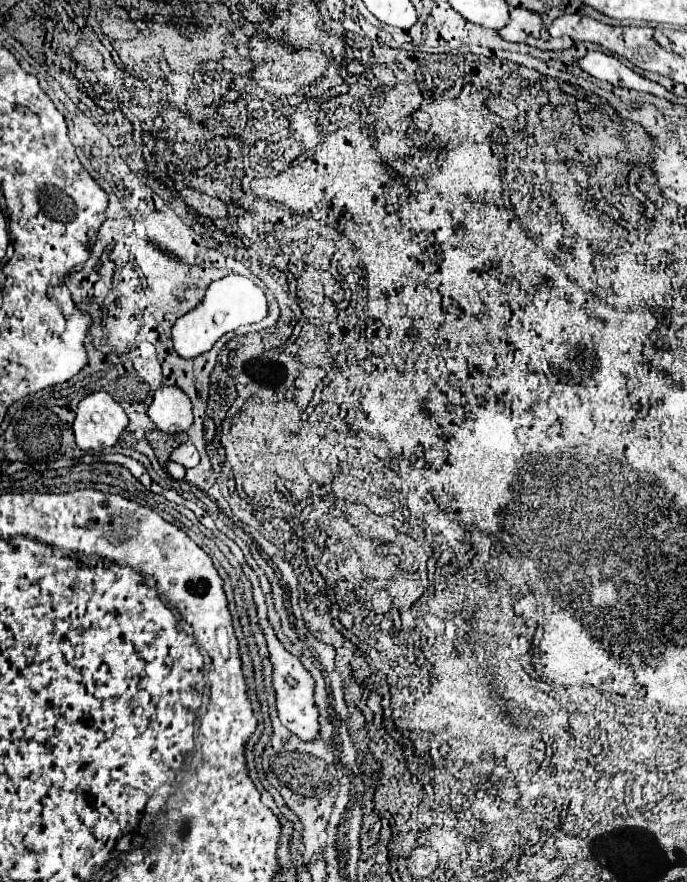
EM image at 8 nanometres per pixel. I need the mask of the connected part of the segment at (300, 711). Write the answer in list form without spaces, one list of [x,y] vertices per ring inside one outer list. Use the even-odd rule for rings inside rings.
[[[170,489],[170,491],[164,491],[164,497],[170,499],[170,501],[180,501],[180,505],[192,509],[194,515],[200,519],[200,523],[202,523],[204,527],[208,527],[208,529],[210,529],[218,539],[222,539],[222,541],[230,547],[230,551],[236,555],[236,559],[238,559],[238,563],[242,565],[246,577],[252,581],[252,587],[254,587],[254,601],[256,601],[256,605],[258,605],[260,627],[262,627],[262,631],[264,631],[264,635],[266,635],[266,639],[268,639],[268,651],[270,651],[270,659],[272,659],[272,665],[274,665],[272,685],[274,685],[274,689],[276,689],[278,717],[280,717],[282,725],[284,725],[286,729],[290,729],[298,739],[306,741],[306,743],[308,743],[308,741],[316,741],[316,737],[318,737],[318,733],[320,733],[320,721],[318,721],[320,713],[318,713],[318,707],[316,707],[316,701],[314,701],[314,687],[316,687],[316,681],[314,681],[314,677],[310,675],[310,671],[306,671],[306,667],[300,663],[300,659],[296,659],[290,651],[286,651],[284,645],[278,641],[278,637],[276,637],[276,633],[274,633],[274,627],[272,627],[270,621],[268,621],[268,613],[266,613],[266,593],[260,589],[258,577],[256,577],[254,569],[246,563],[246,559],[244,559],[244,555],[242,555],[242,549],[240,549],[232,539],[228,539],[226,535],[222,535],[222,533],[216,529],[216,525],[214,525],[214,521],[210,519],[210,515],[208,515],[202,507],[198,507],[196,503],[182,499],[182,497],[180,497],[176,491],[172,491],[172,489]]]

